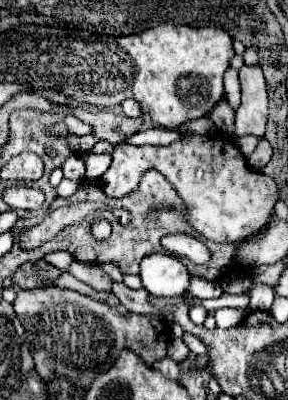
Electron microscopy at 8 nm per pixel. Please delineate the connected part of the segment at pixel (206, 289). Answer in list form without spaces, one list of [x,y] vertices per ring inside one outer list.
[[[191,275],[188,293],[193,295],[193,297],[199,297],[200,299],[213,299],[220,297],[223,290],[219,283],[205,281],[205,279]]]

